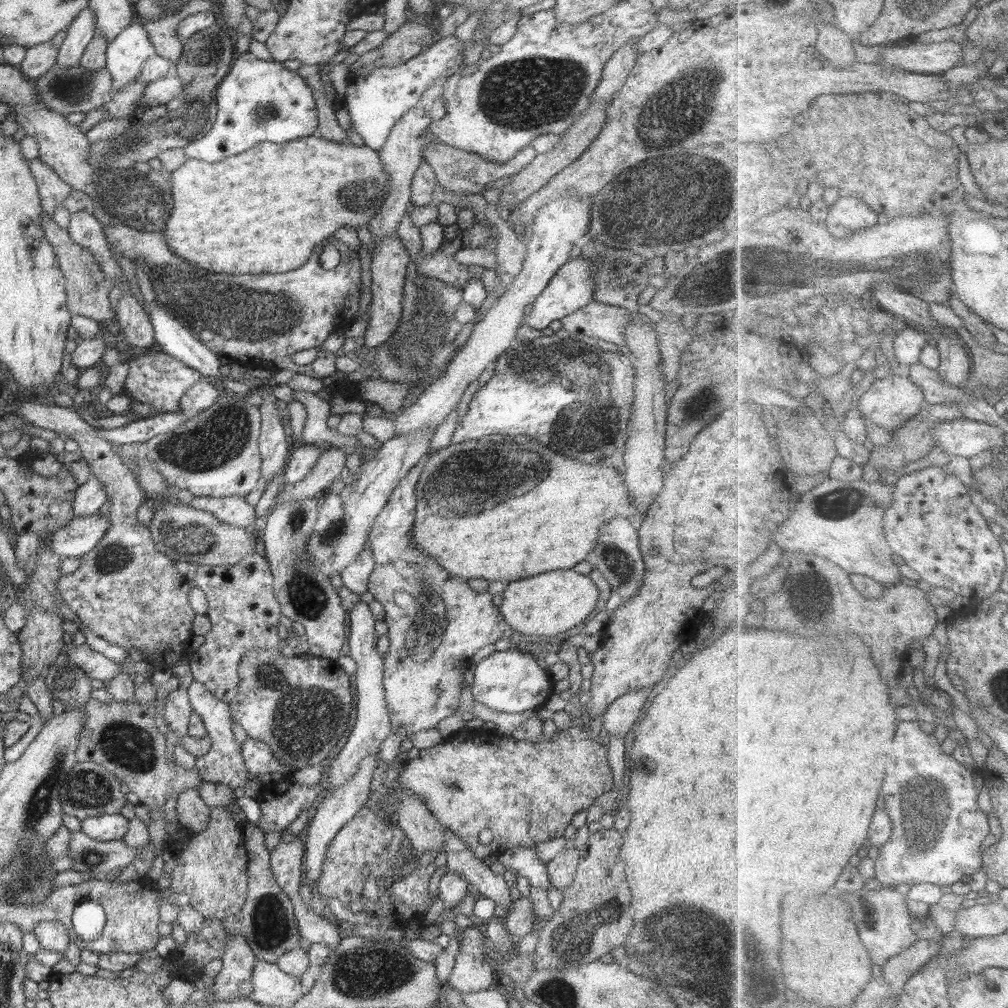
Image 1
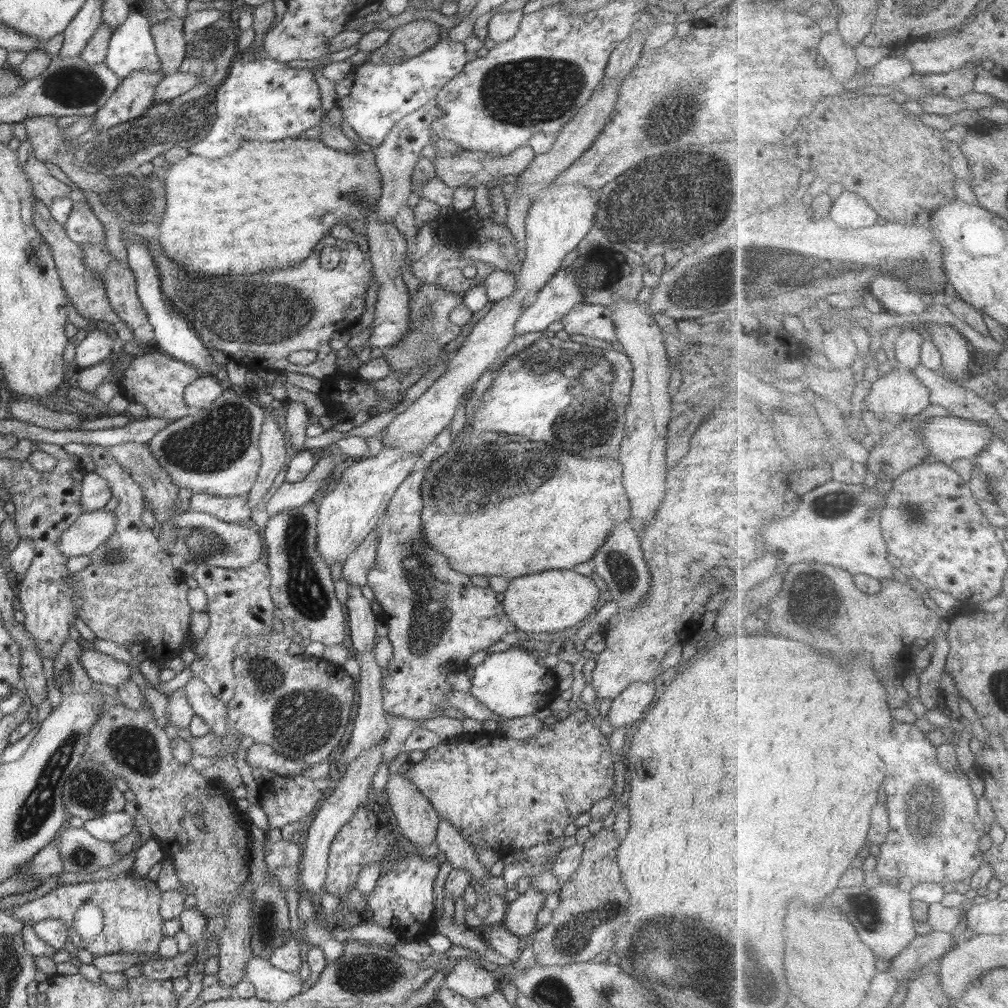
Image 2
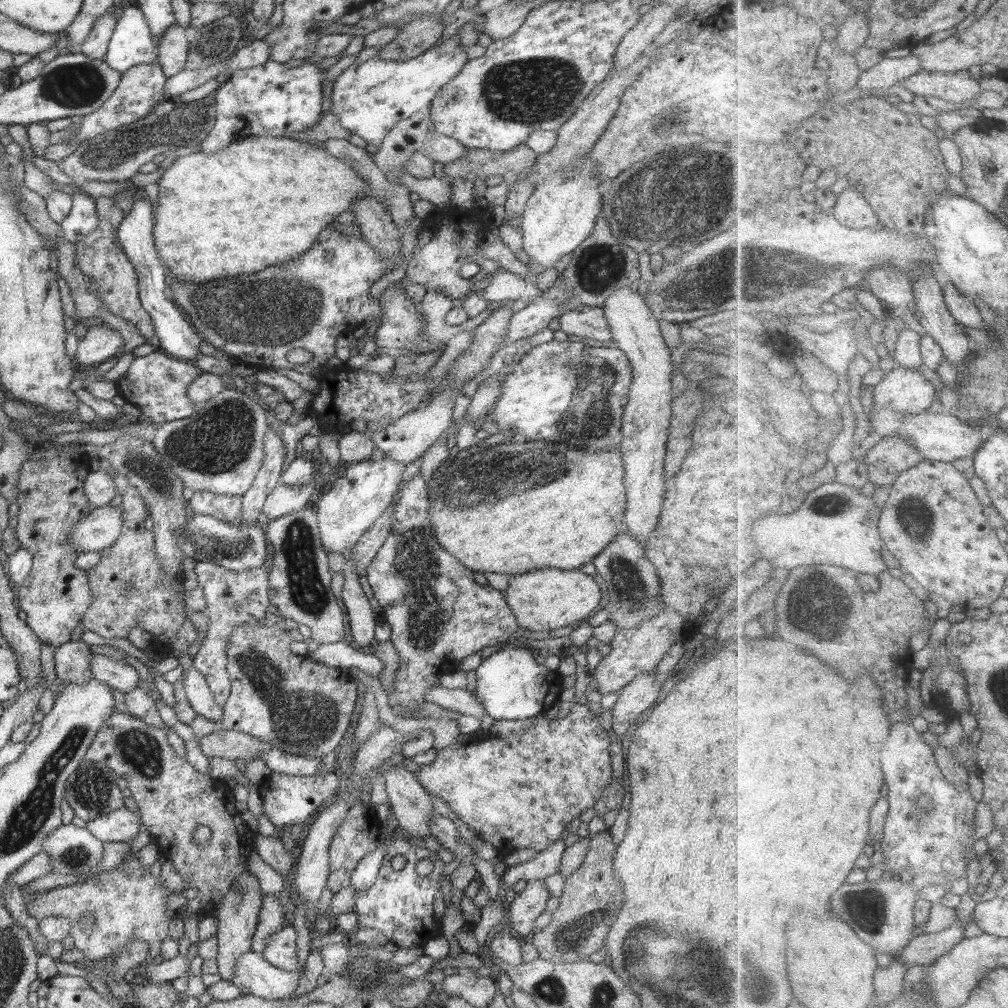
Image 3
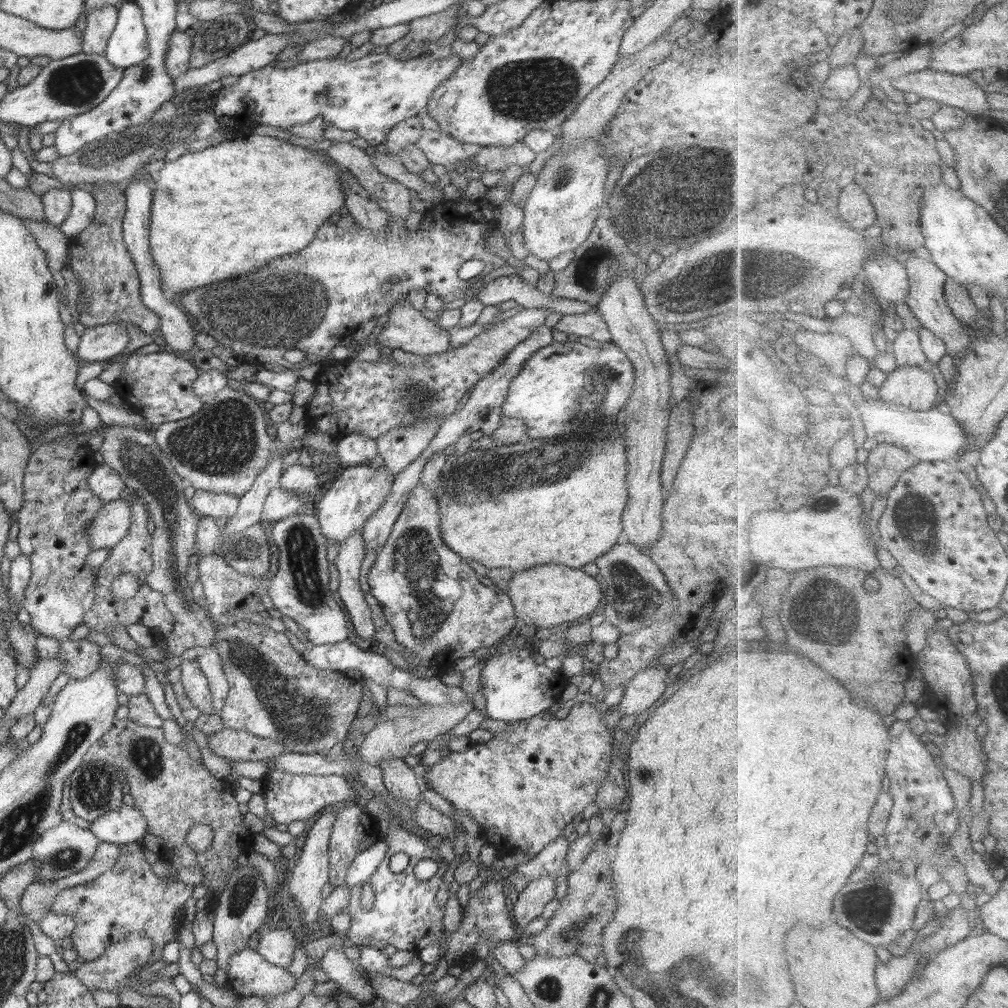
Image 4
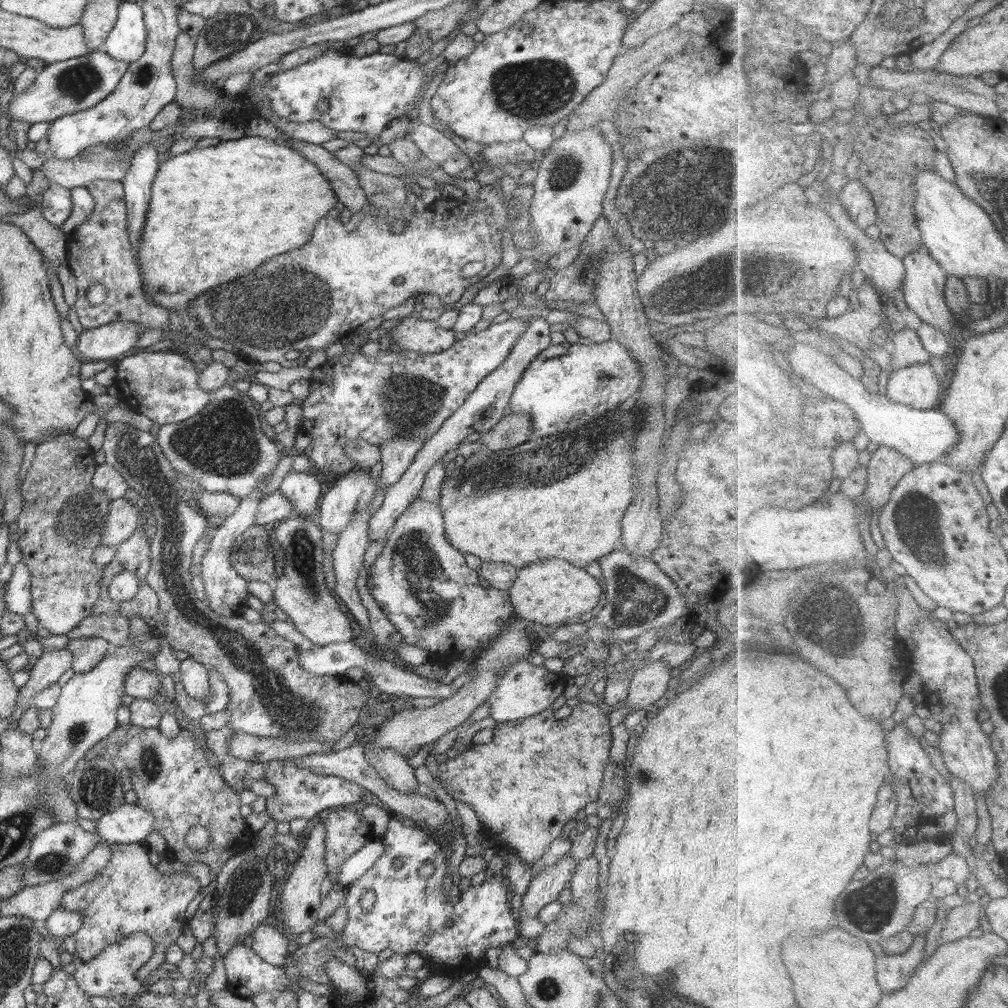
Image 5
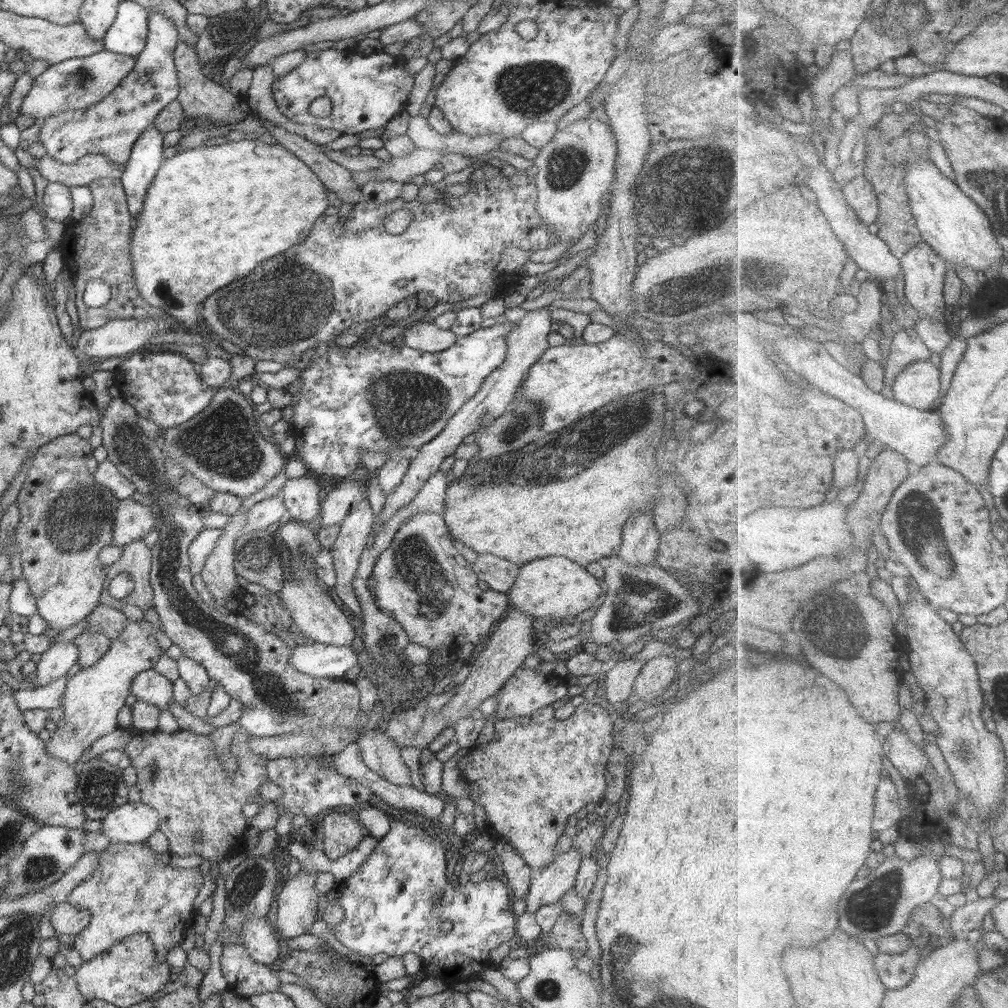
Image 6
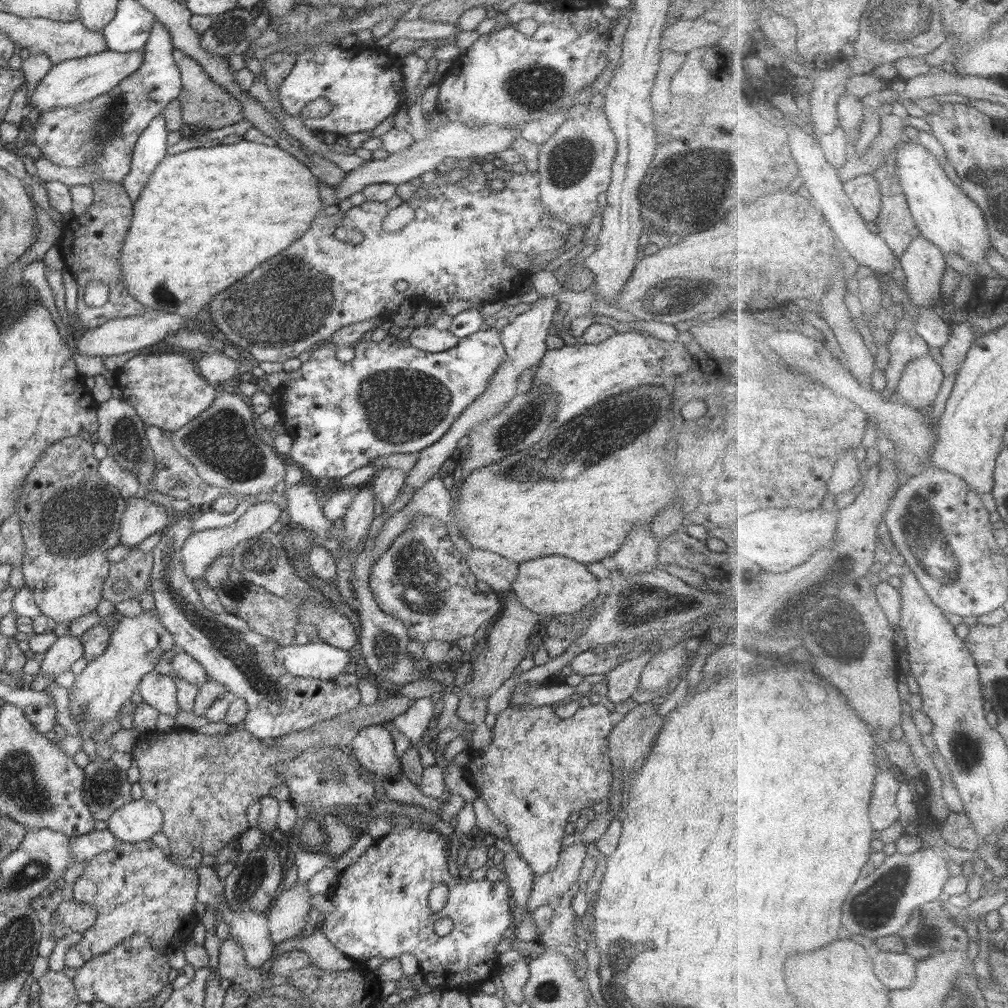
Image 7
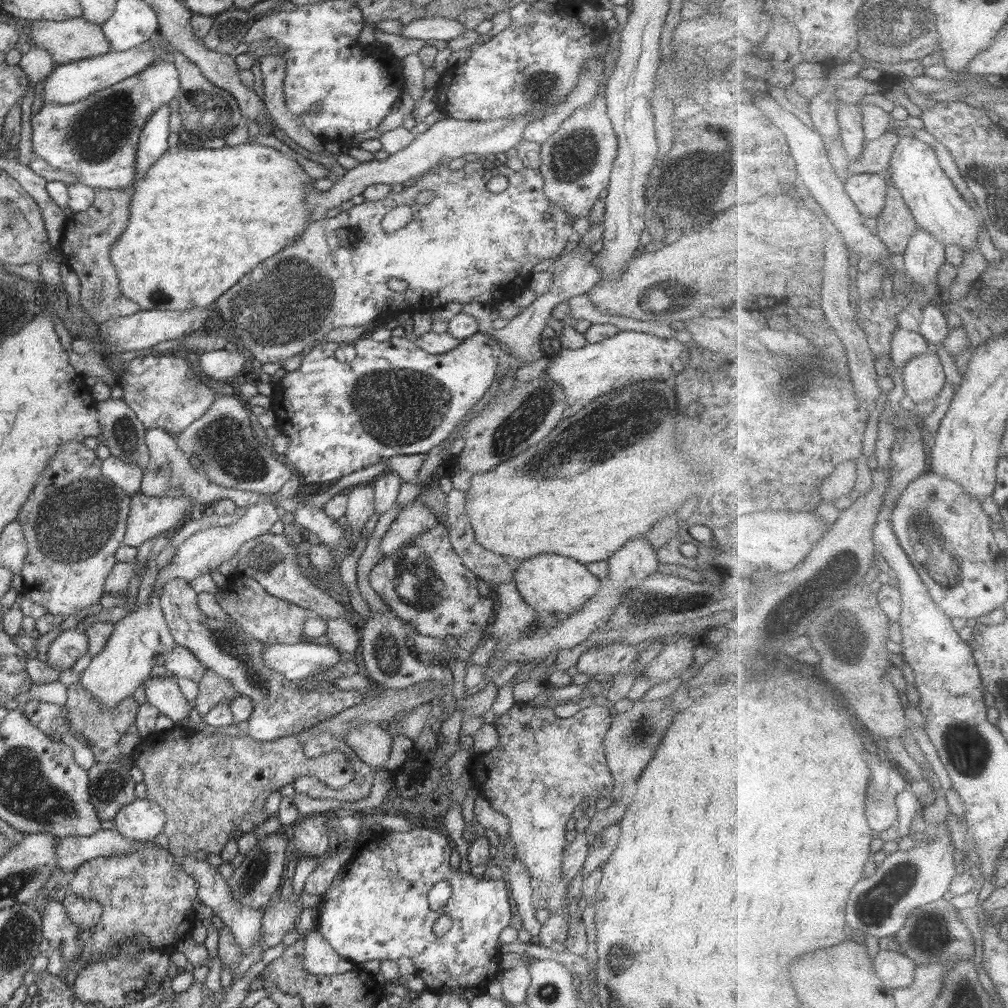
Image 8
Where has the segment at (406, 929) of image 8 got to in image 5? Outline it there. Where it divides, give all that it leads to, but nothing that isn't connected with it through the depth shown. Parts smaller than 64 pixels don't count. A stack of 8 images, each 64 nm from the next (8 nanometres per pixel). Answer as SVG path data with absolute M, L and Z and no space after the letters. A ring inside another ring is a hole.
M392 818L388 822L387 832L380 840L384 844L384 854L363 876L345 886L344 906L348 909L349 920L344 930L337 935L344 945L358 946L374 954L382 950L392 950L396 954L416 953L422 956L426 954L432 974L450 976L457 980L462 974L478 968L489 948L510 945L520 937L518 912L513 910L510 904L511 888L504 884L501 877L489 875L478 887L470 885L462 894L454 891L446 895L442 891L442 882L446 878L446 869L449 867L446 850L441 842L435 842L431 832L420 830L416 826L404 826L402 822ZM397 858L402 860L402 866L398 868L394 866ZM425 864L432 864L434 872L430 876L422 877L418 873L418 868ZM366 890L372 890L376 897L372 910L362 910L360 906L360 896ZM449 921L453 923L452 927L446 927Z

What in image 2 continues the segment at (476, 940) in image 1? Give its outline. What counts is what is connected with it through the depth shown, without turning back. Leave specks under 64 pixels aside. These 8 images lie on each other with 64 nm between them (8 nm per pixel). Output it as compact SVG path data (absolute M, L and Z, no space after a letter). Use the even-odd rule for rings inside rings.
M460 958L458 963L446 976L445 986L455 993L462 994L468 1000L480 1000L484 996L498 990L500 983L494 978L490 971L480 966L472 958Z

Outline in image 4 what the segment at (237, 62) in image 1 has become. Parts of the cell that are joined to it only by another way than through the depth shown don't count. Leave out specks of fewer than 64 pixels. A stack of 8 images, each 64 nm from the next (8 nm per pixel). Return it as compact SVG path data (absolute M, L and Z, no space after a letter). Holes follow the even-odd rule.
M387 52L380 54L368 54L358 60L348 62L345 58L328 58L322 61L310 61L302 64L292 64L290 68L274 69L260 68L243 74L234 86L226 86L216 92L212 109L220 123L220 128L210 136L212 145L216 146L231 138L226 128L231 132L242 130L242 128L258 127L261 124L276 126L282 131L290 130L292 125L304 124L322 117L326 124L332 124L340 130L356 132L368 142L376 146L384 143L388 132L399 122L407 118L417 116L426 110L432 94L438 85L446 80L460 65L464 58L450 54L443 59L434 59L431 55L421 55L413 59L400 60L392 58Z

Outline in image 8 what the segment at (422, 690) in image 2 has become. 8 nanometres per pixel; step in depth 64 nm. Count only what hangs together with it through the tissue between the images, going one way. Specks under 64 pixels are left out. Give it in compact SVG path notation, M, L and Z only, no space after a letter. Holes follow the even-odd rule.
M442 522L426 530L424 534L412 538L410 542L400 546L392 556L379 560L373 567L369 576L372 588L380 595L388 608L390 607L398 618L410 624L418 634L441 639L450 634L458 638L468 631L484 627L486 623L491 624L494 618L496 602L492 595L484 597L479 594L476 588L479 577L464 566L449 541L449 532Z

